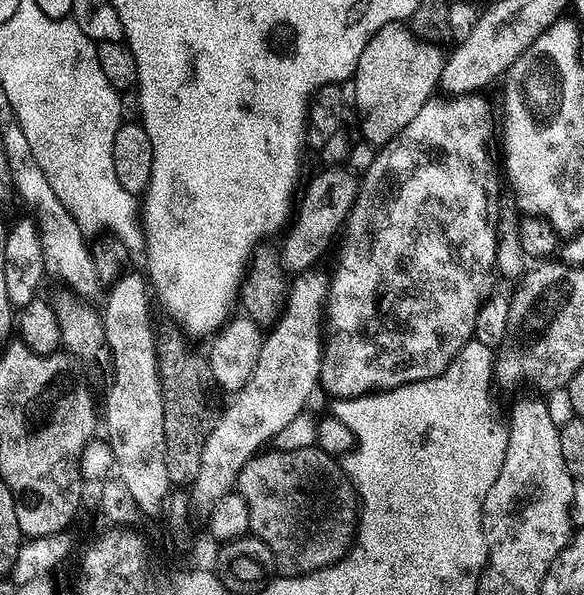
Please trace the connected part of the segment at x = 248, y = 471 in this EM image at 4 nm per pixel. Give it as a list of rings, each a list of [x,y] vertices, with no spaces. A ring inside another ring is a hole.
[[[313,446],[289,452],[261,451],[246,462],[234,488],[242,498],[246,498],[246,506],[250,506],[251,535],[270,546],[275,571],[281,577],[317,572],[320,568],[336,564],[351,548],[358,519],[356,489],[344,475],[343,467],[320,448]]]

